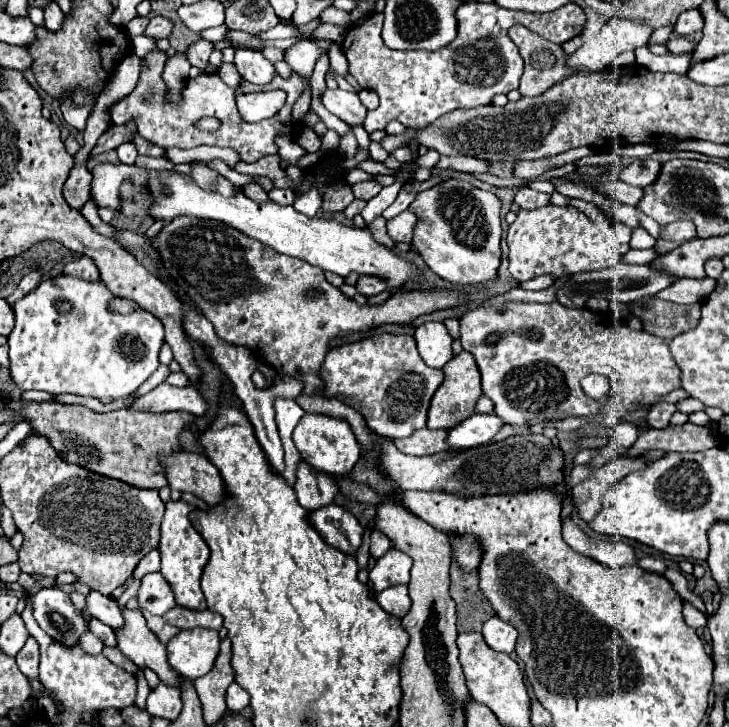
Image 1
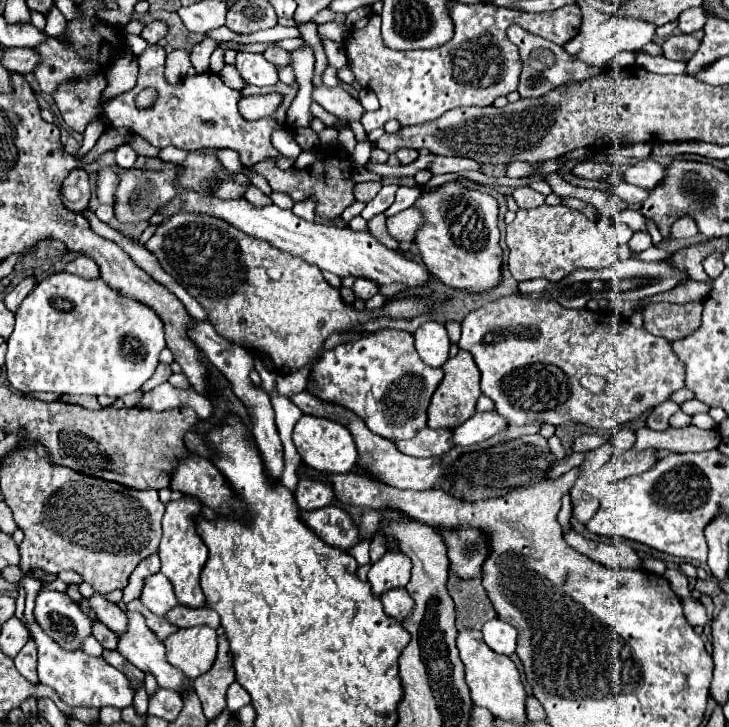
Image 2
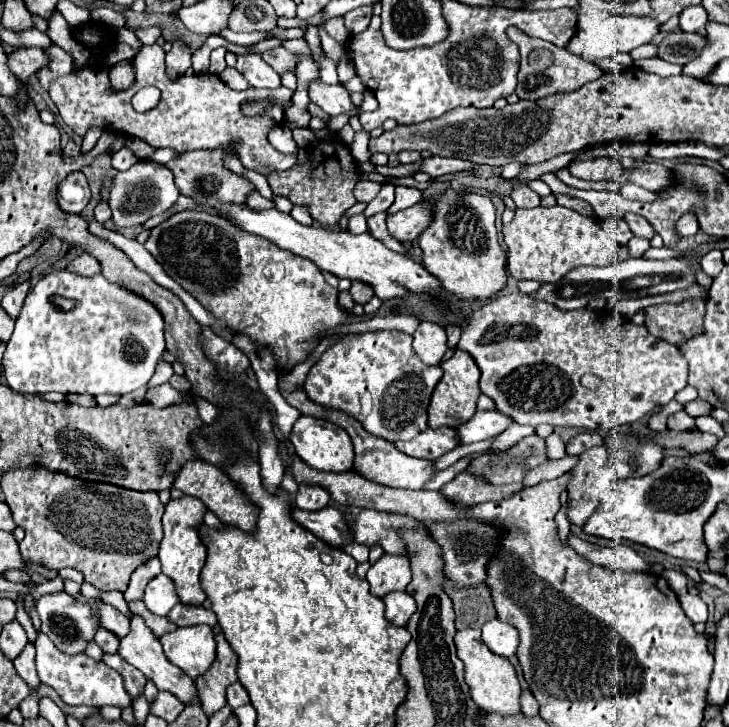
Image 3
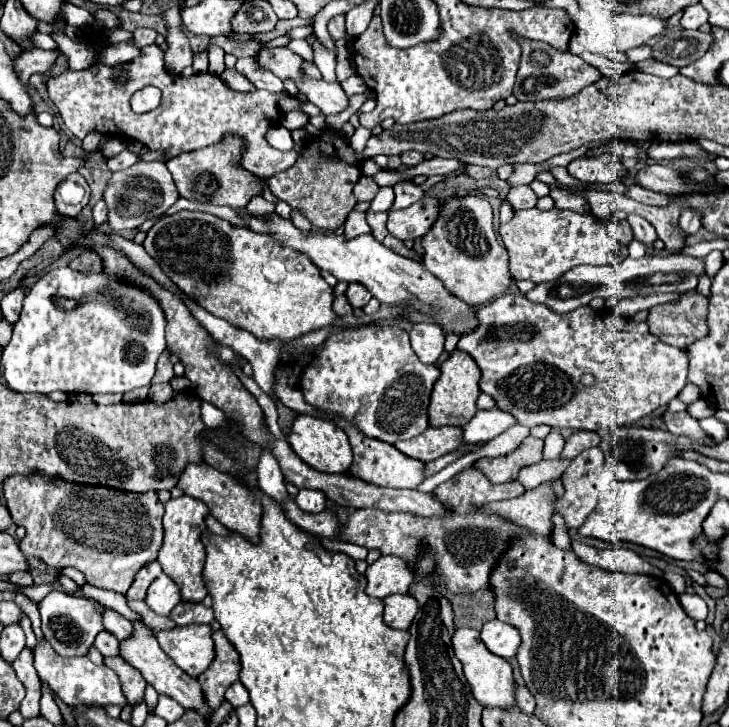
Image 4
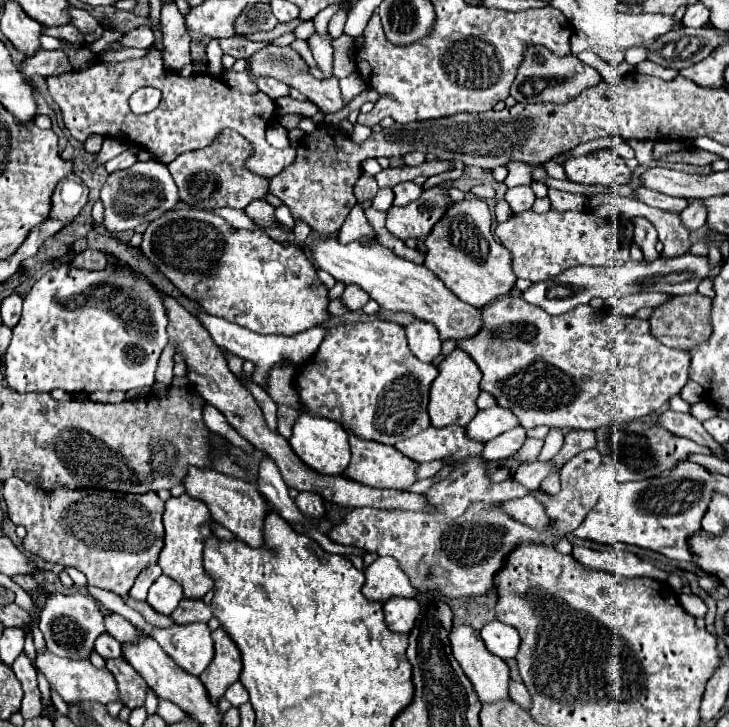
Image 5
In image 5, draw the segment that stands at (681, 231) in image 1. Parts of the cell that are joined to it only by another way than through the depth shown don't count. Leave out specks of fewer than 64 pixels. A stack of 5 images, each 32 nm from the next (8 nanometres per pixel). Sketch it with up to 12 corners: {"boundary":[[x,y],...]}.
{"boundary":[[696,200],[682,210],[680,220],[690,232],[704,226],[706,210]]}

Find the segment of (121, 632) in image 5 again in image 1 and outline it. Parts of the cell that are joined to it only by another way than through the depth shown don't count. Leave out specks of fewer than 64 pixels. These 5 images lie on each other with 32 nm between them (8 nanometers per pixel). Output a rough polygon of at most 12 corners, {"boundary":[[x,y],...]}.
{"boundary":[[96,590],[86,596],[88,614],[110,628],[124,624],[116,602]]}

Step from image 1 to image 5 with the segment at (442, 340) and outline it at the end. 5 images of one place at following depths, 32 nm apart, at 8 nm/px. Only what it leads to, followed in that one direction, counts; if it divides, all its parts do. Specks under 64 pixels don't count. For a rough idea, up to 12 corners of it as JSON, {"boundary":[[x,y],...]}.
{"boundary":[[430,322],[406,328],[408,346],[422,362],[442,352],[440,332]]}

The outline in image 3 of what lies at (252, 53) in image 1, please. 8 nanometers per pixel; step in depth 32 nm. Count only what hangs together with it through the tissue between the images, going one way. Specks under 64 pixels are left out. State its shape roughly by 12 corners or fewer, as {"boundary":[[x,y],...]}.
{"boundary":[[260,54],[238,56],[236,70],[258,88],[278,88],[280,76]]}

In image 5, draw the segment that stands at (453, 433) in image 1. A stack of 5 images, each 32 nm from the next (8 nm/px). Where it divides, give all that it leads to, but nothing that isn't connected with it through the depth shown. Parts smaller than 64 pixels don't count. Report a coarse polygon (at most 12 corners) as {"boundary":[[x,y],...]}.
{"boundary":[[500,406],[480,410],[466,426],[470,440],[488,442],[518,422]]}

